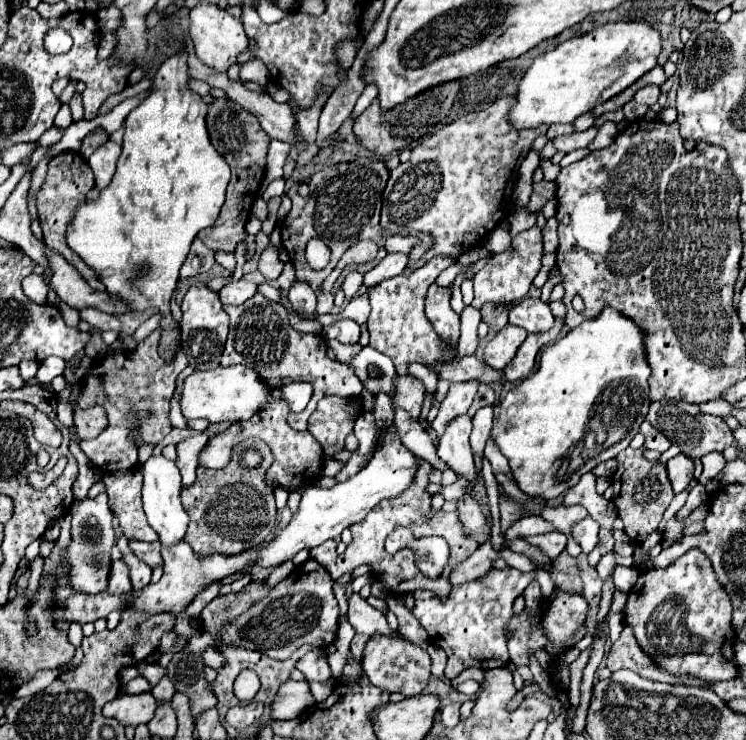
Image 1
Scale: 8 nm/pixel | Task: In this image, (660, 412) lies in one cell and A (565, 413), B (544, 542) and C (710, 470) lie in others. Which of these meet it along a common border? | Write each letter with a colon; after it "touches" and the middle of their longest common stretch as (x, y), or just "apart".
A: touches (648, 410)
B: apart
C: touches (711, 452)

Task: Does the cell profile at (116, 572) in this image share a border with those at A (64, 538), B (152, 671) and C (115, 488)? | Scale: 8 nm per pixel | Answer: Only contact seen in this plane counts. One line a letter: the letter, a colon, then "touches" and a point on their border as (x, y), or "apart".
A: apart
B: apart
C: apart

